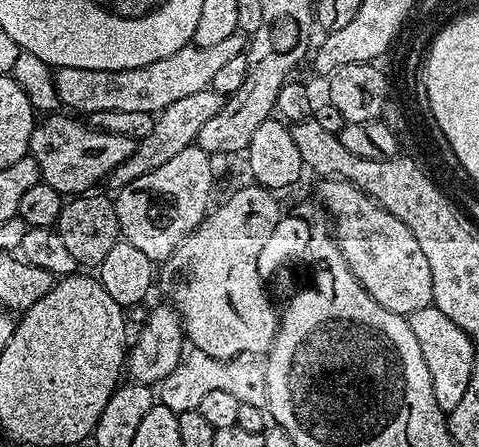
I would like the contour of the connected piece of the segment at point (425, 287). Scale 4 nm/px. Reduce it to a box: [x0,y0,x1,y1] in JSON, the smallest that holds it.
[319,178,432,317]

